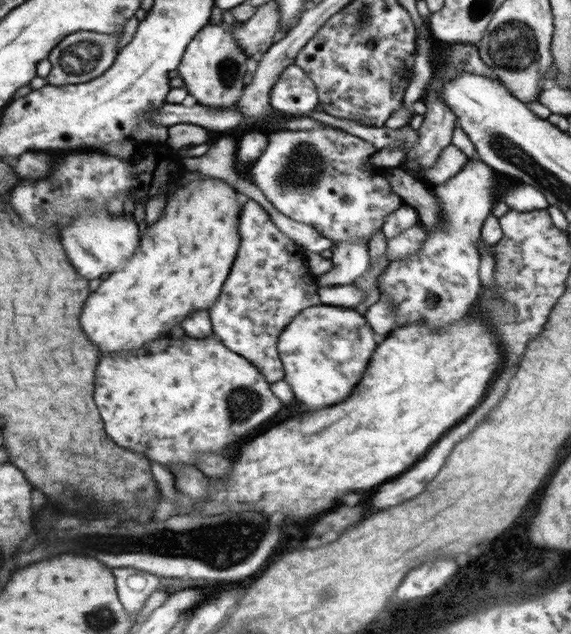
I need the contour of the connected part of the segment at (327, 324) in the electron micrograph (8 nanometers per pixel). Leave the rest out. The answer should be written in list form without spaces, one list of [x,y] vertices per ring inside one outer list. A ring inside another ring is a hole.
[[[320,303],[296,315],[292,327],[284,331],[284,339],[280,339],[279,357],[284,359],[283,367],[288,375],[284,375],[283,381],[290,385],[294,397],[300,405],[306,407],[306,411],[320,411],[350,397],[364,371],[368,369],[368,361],[376,349],[374,331],[366,321],[354,309]],[[338,341],[348,341],[356,351],[344,351],[338,355],[338,351],[334,351],[338,349]]]

